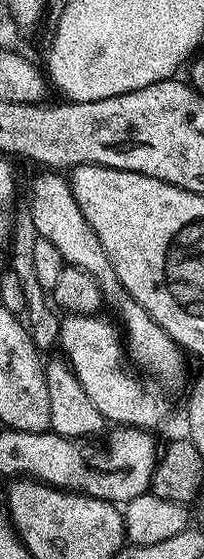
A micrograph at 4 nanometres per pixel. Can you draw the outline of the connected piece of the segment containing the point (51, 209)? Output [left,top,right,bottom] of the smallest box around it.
[28,171,187,385]

